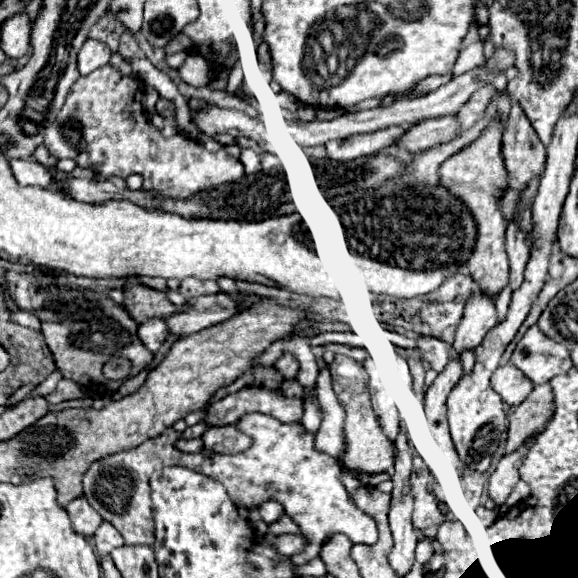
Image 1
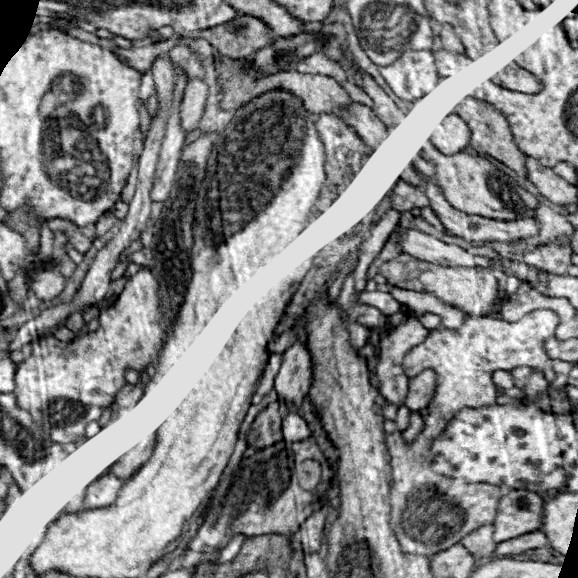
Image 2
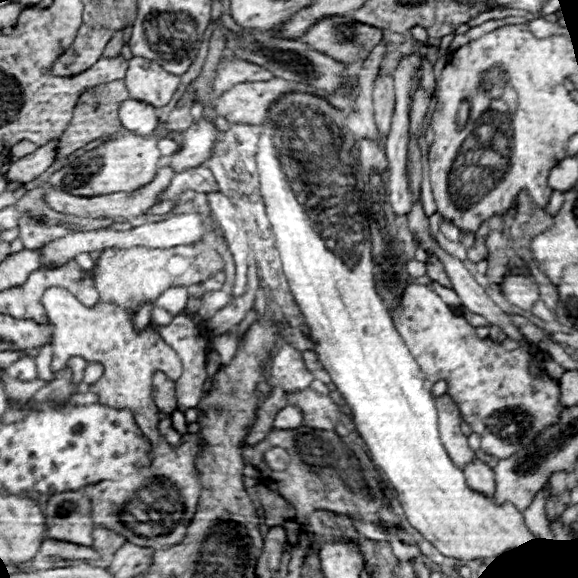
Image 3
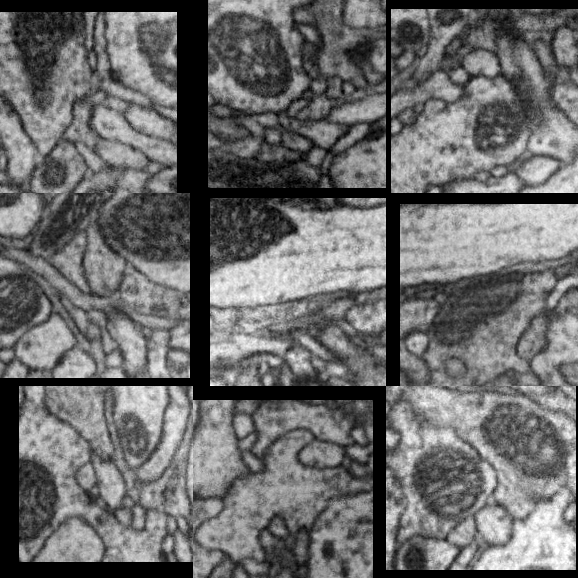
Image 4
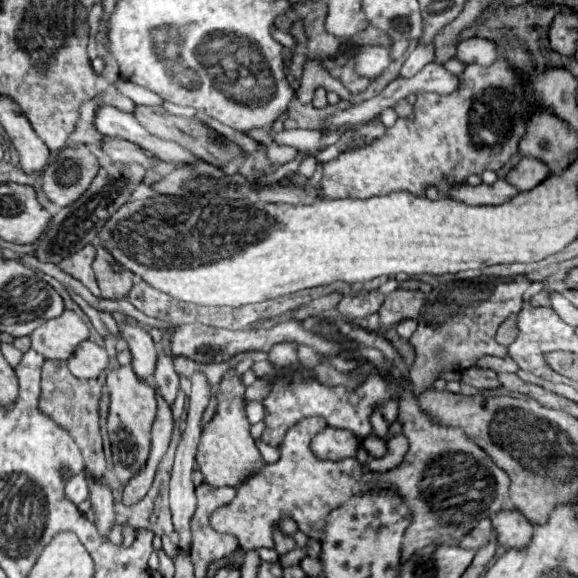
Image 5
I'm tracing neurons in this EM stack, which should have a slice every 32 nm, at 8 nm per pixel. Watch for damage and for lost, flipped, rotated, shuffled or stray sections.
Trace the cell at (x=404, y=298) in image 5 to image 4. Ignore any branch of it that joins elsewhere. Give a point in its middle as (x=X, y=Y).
(x=417, y=315)

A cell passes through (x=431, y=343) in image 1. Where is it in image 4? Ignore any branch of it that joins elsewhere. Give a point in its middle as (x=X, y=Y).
(x=157, y=342)

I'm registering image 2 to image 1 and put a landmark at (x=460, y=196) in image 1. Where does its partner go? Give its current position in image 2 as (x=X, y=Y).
(x=251, y=101)

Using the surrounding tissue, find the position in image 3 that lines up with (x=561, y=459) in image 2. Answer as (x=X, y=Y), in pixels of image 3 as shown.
(x=32, y=461)

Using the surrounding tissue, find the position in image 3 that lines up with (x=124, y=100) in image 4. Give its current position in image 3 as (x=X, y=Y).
(x=432, y=76)

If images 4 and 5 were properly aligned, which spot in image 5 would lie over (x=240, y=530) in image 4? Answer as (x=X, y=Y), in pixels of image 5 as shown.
(x=250, y=517)

